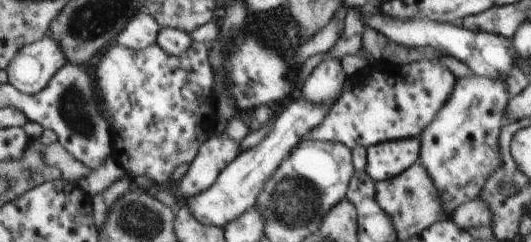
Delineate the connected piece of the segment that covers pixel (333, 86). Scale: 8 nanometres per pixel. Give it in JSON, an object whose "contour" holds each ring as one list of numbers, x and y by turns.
{"contour":[[327,53,324,55,325,59,304,79,300,88,306,101,332,107,350,78,345,74,341,60,334,60]]}

